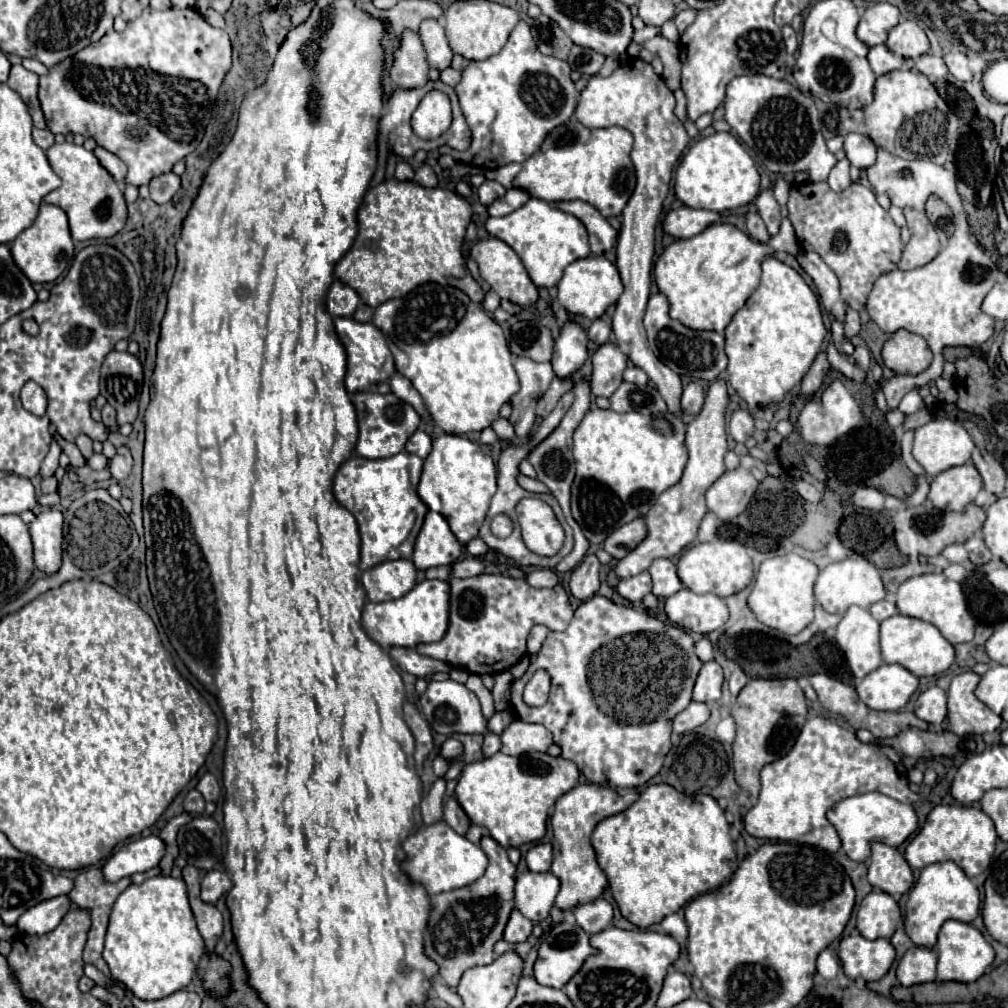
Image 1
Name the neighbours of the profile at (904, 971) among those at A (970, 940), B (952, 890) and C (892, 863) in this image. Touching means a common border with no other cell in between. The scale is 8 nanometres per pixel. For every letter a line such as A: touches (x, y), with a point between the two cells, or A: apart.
A: touches (936, 963)
B: touches (924, 946)
C: apart

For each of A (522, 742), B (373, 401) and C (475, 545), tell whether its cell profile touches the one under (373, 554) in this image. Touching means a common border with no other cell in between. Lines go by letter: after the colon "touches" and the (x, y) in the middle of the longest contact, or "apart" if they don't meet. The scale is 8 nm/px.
A: apart
B: touches (378, 458)
C: apart

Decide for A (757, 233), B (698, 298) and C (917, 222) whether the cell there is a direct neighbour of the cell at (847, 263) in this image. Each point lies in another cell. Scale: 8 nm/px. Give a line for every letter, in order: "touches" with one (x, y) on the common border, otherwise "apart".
A: apart
B: touches (794, 232)
C: touches (900, 254)

